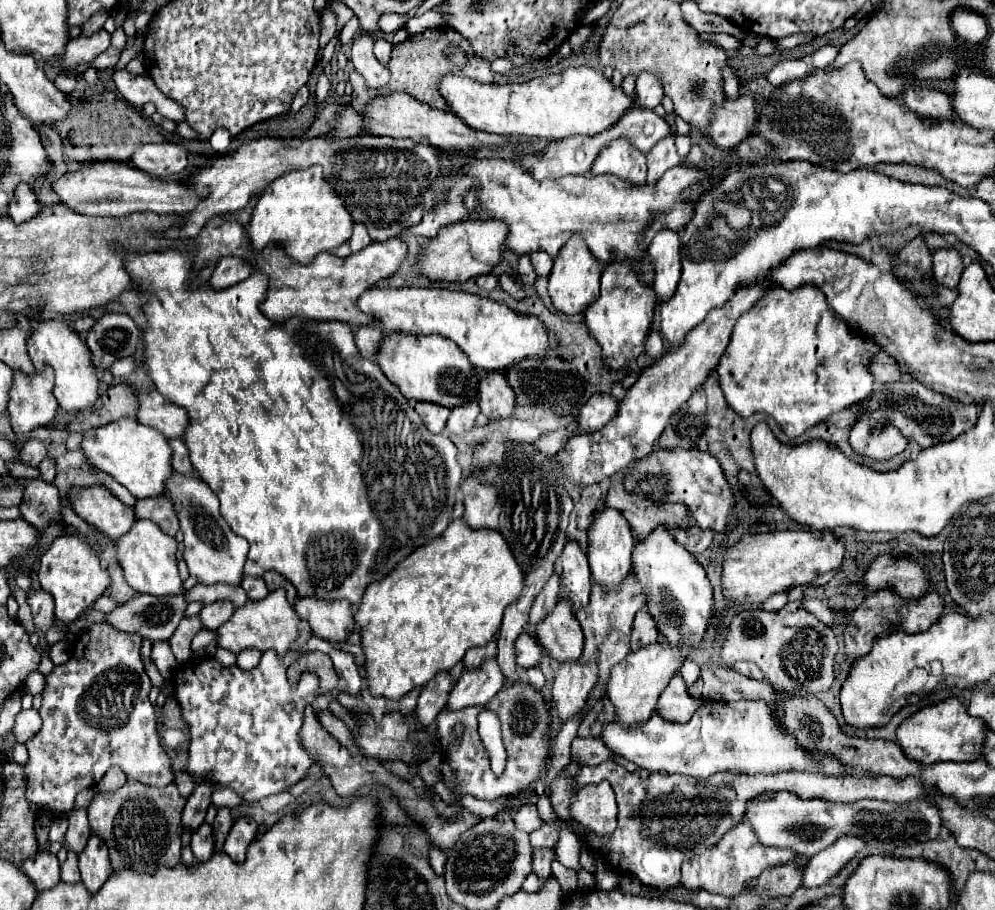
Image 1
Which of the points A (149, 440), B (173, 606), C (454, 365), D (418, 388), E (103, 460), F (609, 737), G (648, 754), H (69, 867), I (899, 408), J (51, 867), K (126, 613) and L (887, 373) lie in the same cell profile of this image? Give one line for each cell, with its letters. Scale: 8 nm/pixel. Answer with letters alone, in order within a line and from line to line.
A E
B K
C D
F G
H
I
J
L

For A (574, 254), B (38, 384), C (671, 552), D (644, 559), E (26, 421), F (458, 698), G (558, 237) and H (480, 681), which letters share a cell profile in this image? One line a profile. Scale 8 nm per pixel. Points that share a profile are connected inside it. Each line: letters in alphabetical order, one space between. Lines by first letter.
A
B E
C D
F H
G

